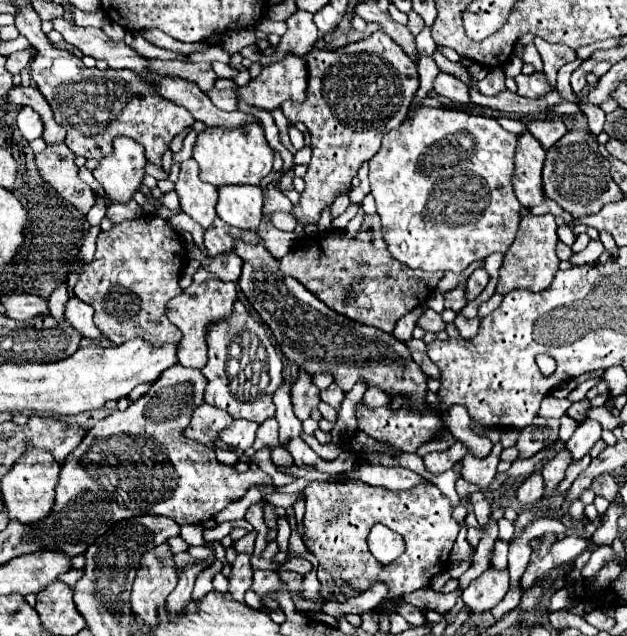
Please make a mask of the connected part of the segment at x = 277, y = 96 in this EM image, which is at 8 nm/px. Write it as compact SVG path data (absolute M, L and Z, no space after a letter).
M285 54L283 60L269 64L261 70L261 74L257 78L253 78L245 88L237 88L237 98L243 100L249 106L273 112L277 110L285 100L293 100L293 102L303 102L307 98L307 84L309 84L309 72L307 72L307 62L303 56L297 54Z

